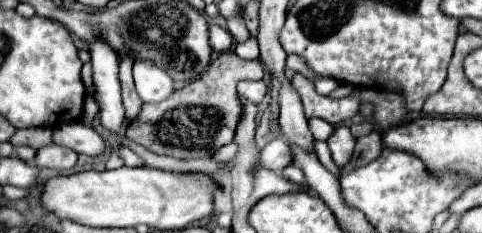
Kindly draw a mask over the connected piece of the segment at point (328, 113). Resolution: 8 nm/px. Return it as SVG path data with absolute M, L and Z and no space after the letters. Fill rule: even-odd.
M295 73L295 77L291 79L291 85L295 87L295 91L299 93L303 107L305 107L305 117L321 117L329 123L341 123L345 119L351 119L353 115L357 115L359 109L359 101L355 97L343 97L343 99L329 99L323 97L315 91L313 83Z

